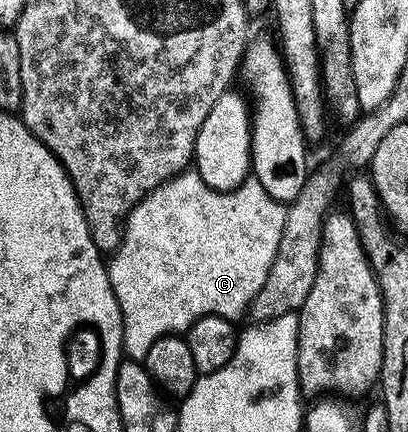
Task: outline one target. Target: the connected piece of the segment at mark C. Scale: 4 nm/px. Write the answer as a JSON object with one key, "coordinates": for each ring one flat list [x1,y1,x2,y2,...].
{"coordinates":[[185,169,173,179,166,180,160,187,145,197,142,201,138,201,128,212,127,219,122,224,122,234,120,243,116,246,115,251,111,252,110,258,107,260,108,284,112,286,113,293,116,294,116,303,120,306,120,322,122,324,122,351,129,360,136,361,141,357,147,356,150,345,154,345,156,339,160,339,163,335,175,332,176,328,176,279,200,279,200,315,221,315,223,319,235,320,236,315,240,315,249,308,249,303,255,297,260,289,262,289,263,278,270,273,270,267,275,259,278,251,278,243,281,240,283,225,286,220,285,204,270,197,262,189,262,185,258,181,249,177,240,184,239,187,233,188,232,191,215,191,205,185,200,180,200,175,194,169]]}

